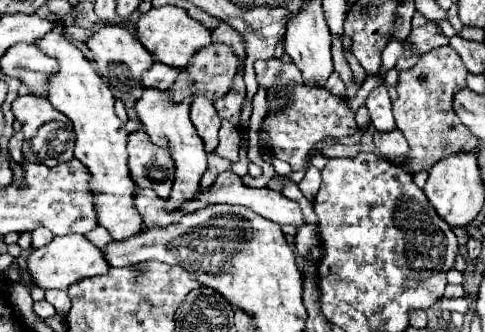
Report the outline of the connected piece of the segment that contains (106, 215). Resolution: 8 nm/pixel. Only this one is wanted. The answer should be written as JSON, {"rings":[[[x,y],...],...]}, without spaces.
{"rings":[[[55,23],[45,37],[35,41],[35,45],[59,63],[59,71],[47,77],[47,99],[53,107],[65,113],[75,127],[75,157],[93,175],[91,189],[97,193],[95,203],[99,211],[99,225],[103,225],[115,241],[123,241],[143,229],[143,219],[133,207],[135,183],[127,169],[127,131],[125,123],[115,113],[115,97],[109,85],[95,73],[91,61],[65,37],[63,23]]]}

